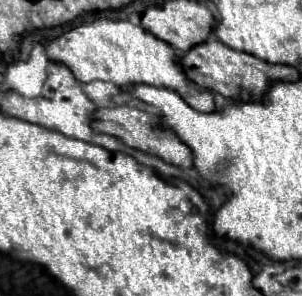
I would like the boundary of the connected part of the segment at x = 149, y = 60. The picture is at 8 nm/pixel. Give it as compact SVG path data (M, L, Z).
M97 18L87 24L79 24L53 40L47 40L45 52L49 60L63 62L75 74L79 82L91 80L105 80L113 82L115 86L131 86L131 84L151 84L151 86L165 86L179 92L185 102L199 110L199 112L213 112L215 102L211 92L197 92L189 88L187 78L183 78L183 70L175 66L175 50L155 38L153 34L145 32L141 26L131 24L129 20L111 20L111 18Z

